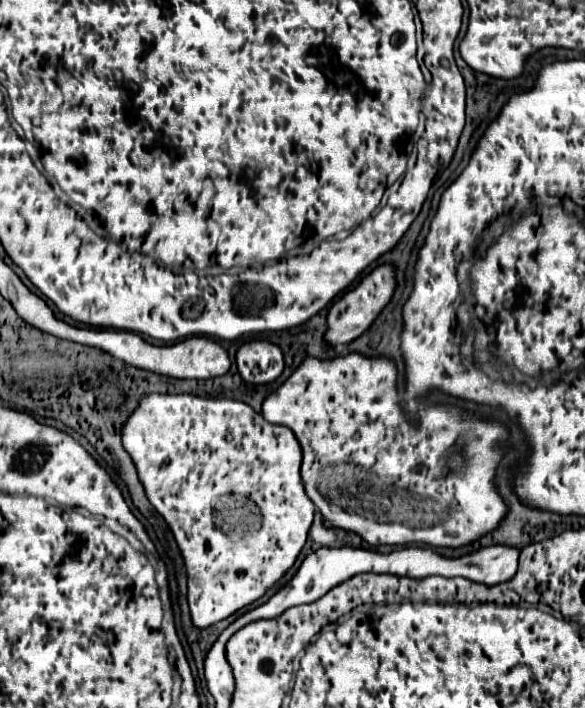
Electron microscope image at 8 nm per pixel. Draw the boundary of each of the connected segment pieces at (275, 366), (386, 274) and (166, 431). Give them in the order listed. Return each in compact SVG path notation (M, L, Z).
M250 341L238 349L236 365L246 383L270 383L280 377L284 357L270 341Z
M380 265L370 275L366 275L352 291L344 293L330 307L330 311L328 311L328 331L324 335L324 341L330 347L336 347L336 345L352 343L356 337L360 337L370 327L370 323L378 317L382 307L390 301L394 287L396 287L396 283L394 283L394 267L392 265Z
M154 393L152 397L144 397L144 401L140 403L140 409L136 409L136 413L132 413L132 419L126 421L122 441L124 441L124 449L130 453L134 465L138 469L140 481L146 489L150 503L166 519L166 523L172 529L172 533L178 541L178 547L184 555L184 563L186 563L186 571L188 571L188 603L190 603L190 613L192 613L192 621L196 627L210 627L212 623L222 621L222 619L230 617L232 613L236 613L238 609L254 603L256 599L260 599L264 595L264 591L268 587L272 587L276 581L282 579L282 575L288 571L288 567L294 565L300 549L306 543L306 535L312 525L316 507L308 499L308 495L304 491L304 481L300 477L302 447L288 427L268 423L260 413L256 413L250 405L246 405L242 401L225 398L210 399L197 395L156 395Z

